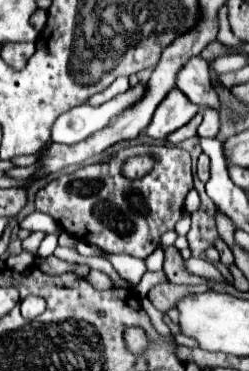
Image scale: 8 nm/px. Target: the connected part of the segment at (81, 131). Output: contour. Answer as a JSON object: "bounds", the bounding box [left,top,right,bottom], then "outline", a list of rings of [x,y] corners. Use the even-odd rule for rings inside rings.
{"bounds":[51,83,145,145],"outline":[[[139,83],[135,89],[129,89],[127,93],[117,95],[115,99],[111,99],[99,107],[89,107],[89,105],[73,107],[71,111],[63,113],[55,121],[51,139],[55,143],[67,143],[67,145],[75,145],[79,141],[87,139],[91,133],[103,129],[129,103],[135,103],[135,99],[139,99],[139,95],[143,95],[143,87],[145,85]]]}

